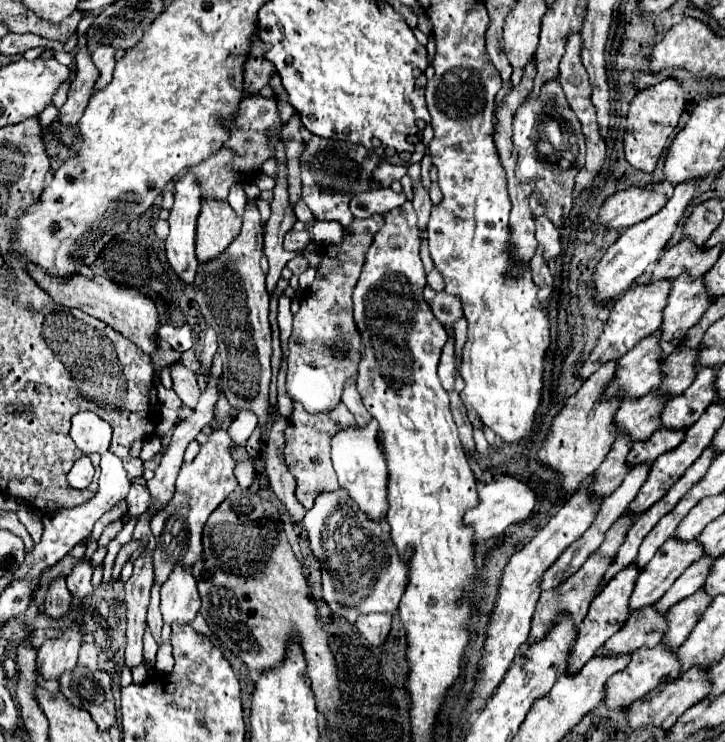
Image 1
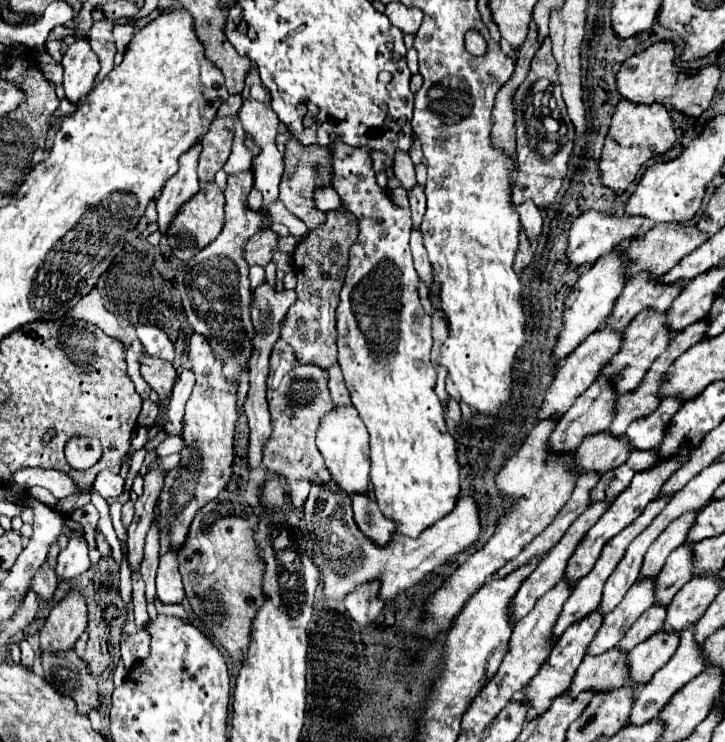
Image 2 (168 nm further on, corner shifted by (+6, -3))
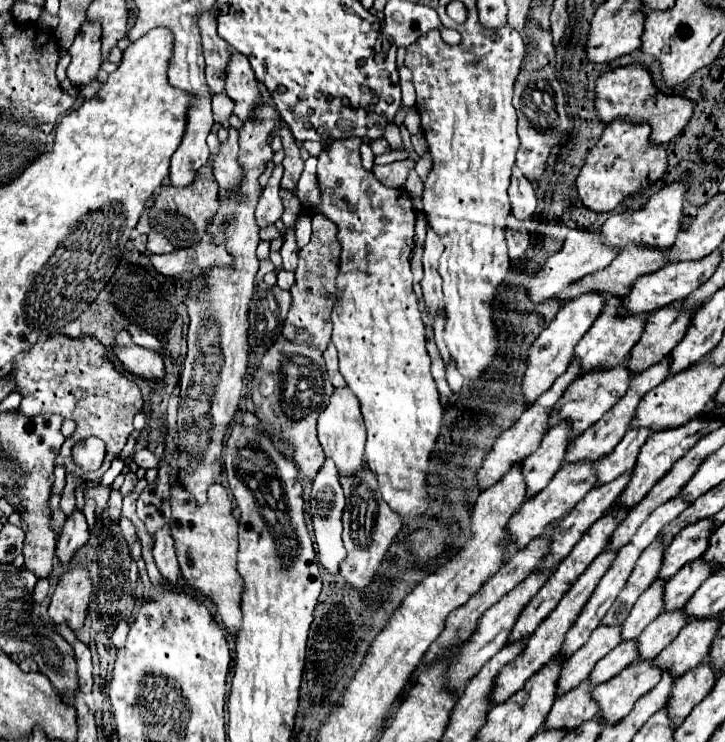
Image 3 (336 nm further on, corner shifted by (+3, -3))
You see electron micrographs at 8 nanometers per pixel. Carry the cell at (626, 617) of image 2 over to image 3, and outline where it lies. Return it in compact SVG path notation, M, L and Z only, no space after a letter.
M611 626L611 628L595 628L595 632L589 636L589 640L569 658L563 662L561 666L561 674L557 680L557 690L555 690L555 698L575 690L593 670L593 666L607 656L609 650L613 650L619 644L619 634L621 628L619 626Z

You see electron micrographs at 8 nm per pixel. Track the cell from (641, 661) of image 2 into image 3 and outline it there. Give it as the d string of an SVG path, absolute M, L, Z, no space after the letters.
M631 664L621 676L609 680L609 684L595 688L591 698L599 706L603 724L617 724L625 718L635 700L645 696L659 680L661 672L653 672L653 664Z

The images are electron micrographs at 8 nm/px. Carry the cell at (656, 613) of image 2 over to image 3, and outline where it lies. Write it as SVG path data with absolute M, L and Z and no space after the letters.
M633 640L629 644L619 644L617 648L613 648L605 658L601 658L601 662L595 664L595 668L589 674L589 684L595 688L607 680L611 680L613 676L617 676L621 670L625 670L631 662L633 662L633 652L637 652L633 648Z

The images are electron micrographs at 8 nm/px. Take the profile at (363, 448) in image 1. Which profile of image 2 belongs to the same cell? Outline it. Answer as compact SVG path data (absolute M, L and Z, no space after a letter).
M354 406L350 408L334 408L322 418L322 424L318 428L316 446L324 456L326 468L332 474L332 480L346 490L350 496L356 494L368 494L370 488L370 446L368 446L368 432L362 424L362 418L358 412L354 412Z

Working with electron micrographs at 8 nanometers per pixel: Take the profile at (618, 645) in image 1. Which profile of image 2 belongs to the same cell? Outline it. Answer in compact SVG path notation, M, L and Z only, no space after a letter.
M618 646L606 650L598 656L586 656L576 670L572 680L570 692L574 696L582 690L614 690L626 684L630 678L628 672L628 652L620 650Z

